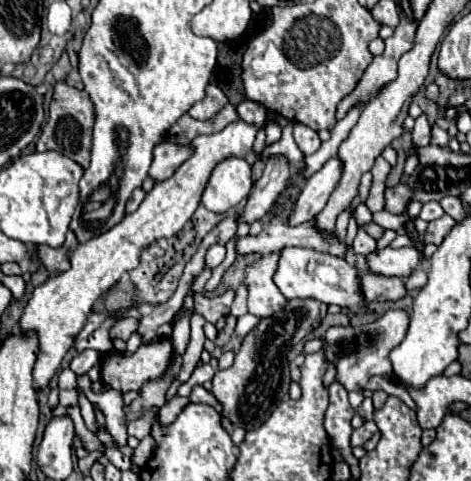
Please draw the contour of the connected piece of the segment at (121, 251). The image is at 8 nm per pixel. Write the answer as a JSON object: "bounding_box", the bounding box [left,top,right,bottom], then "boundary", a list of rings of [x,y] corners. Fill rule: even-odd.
{"bounding_box":[19,120,259,392],"boundary":[[[235,120],[217,134],[197,136],[191,142],[193,154],[175,170],[169,180],[157,184],[151,192],[147,192],[145,200],[133,214],[127,214],[105,234],[93,236],[85,244],[79,244],[71,254],[71,268],[57,274],[55,278],[49,278],[45,284],[33,290],[33,296],[21,314],[19,330],[23,334],[29,330],[37,334],[39,354],[33,368],[33,388],[37,392],[47,388],[51,378],[57,374],[63,356],[73,346],[77,334],[85,326],[95,300],[103,292],[107,292],[125,272],[131,272],[139,266],[139,254],[143,248],[147,248],[155,240],[175,236],[191,220],[213,168],[233,156],[245,158],[253,150],[257,132],[259,128],[255,124]]]}

